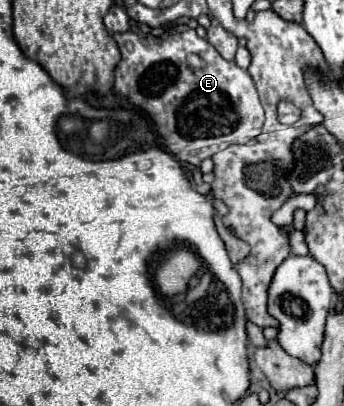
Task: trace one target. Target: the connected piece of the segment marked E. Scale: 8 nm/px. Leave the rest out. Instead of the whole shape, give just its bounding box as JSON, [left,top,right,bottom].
[113,29,265,167]

